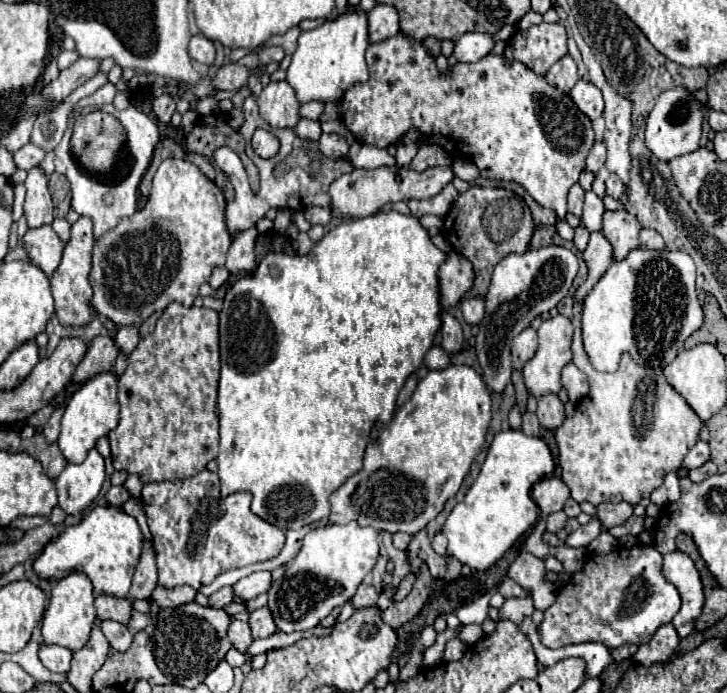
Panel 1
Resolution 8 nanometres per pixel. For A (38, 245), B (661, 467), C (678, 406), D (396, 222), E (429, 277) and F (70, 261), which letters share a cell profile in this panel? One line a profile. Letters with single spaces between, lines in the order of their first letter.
A
B C
D E
F

